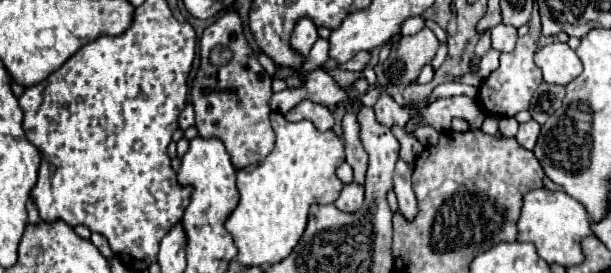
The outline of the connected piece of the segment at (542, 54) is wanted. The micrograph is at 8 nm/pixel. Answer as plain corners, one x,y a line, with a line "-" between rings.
561,42
547,44
537,50
535,64
543,70
543,80
549,84
569,84
583,70
579,56

